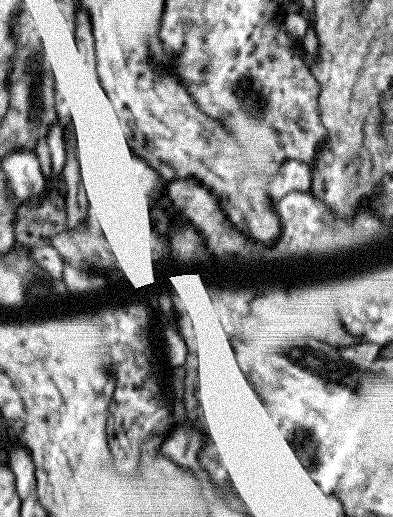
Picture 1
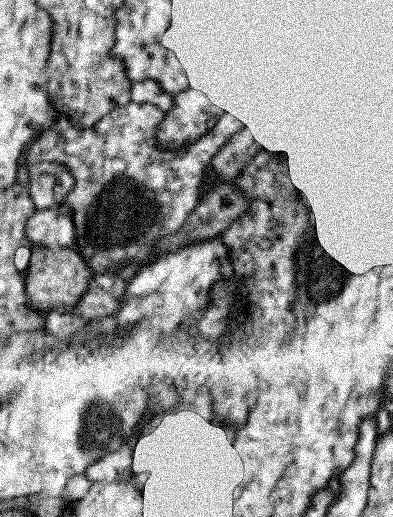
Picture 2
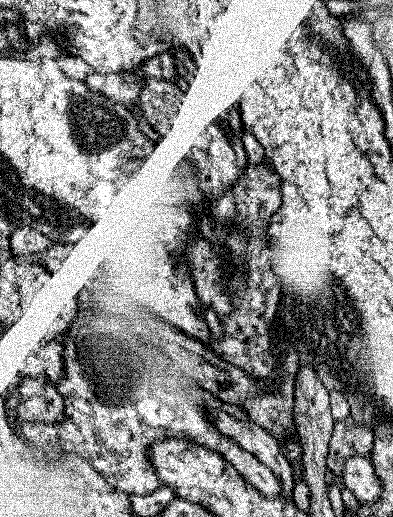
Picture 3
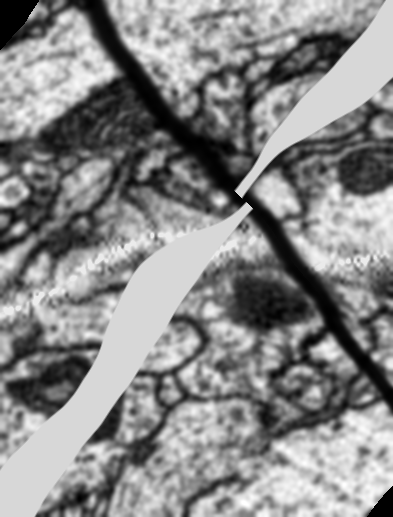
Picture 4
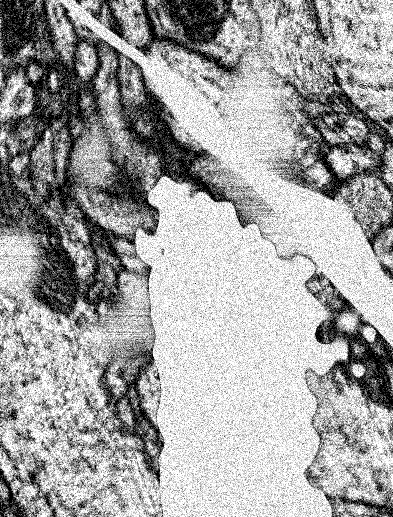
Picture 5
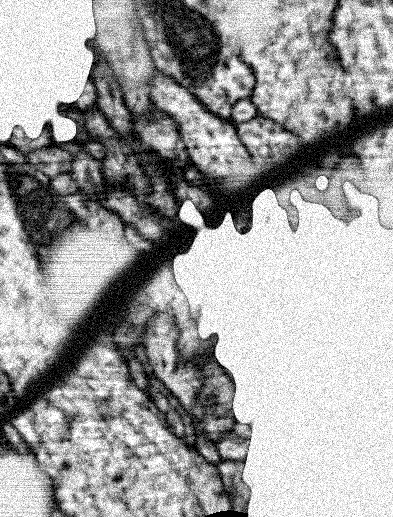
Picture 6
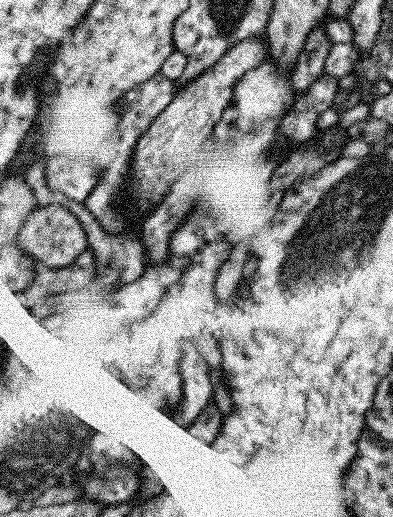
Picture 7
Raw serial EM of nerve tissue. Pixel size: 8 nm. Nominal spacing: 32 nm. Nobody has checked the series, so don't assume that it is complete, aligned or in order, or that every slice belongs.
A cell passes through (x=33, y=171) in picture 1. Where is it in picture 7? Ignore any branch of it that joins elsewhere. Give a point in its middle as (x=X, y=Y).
(x=392, y=109)

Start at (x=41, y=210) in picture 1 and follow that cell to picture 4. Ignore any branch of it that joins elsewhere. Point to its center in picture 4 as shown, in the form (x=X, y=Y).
(x=46, y=177)

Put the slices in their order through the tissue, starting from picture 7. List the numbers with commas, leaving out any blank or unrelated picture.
7, 6, 5, 4, 3, 2, 1

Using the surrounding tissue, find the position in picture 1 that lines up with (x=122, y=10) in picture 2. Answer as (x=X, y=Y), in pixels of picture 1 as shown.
(x=311, y=82)

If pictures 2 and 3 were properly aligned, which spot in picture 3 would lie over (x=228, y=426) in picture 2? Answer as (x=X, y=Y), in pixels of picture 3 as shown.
(x=253, y=155)

